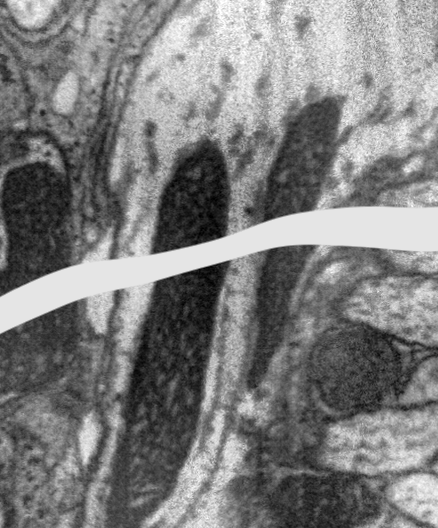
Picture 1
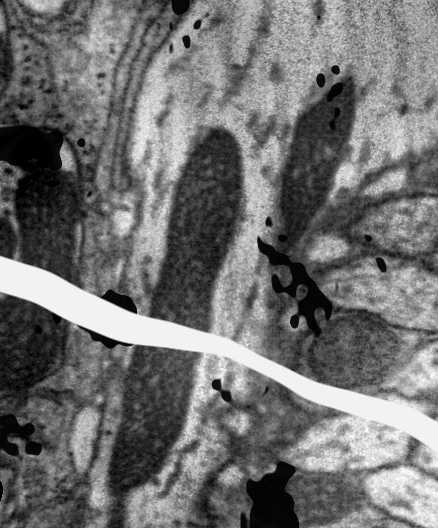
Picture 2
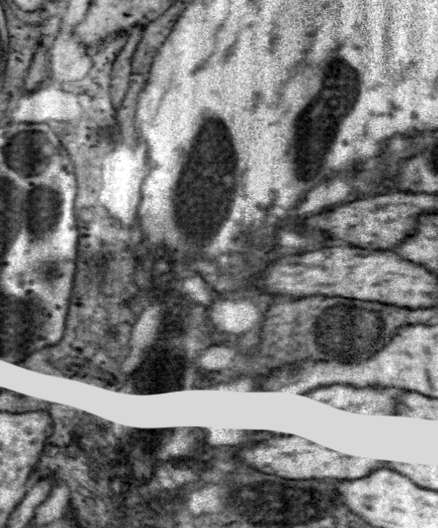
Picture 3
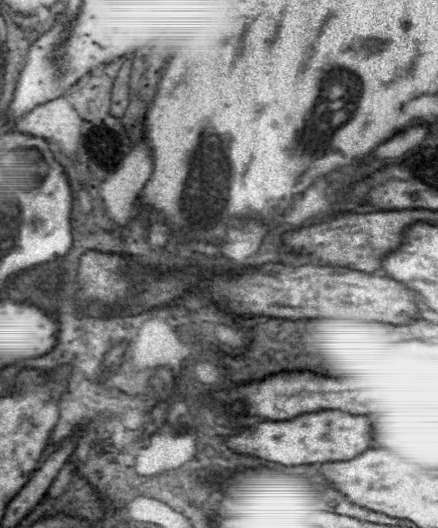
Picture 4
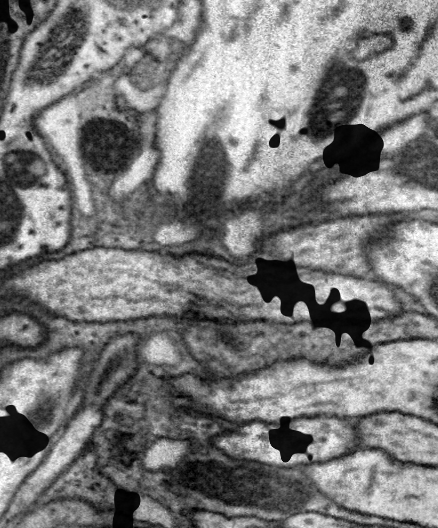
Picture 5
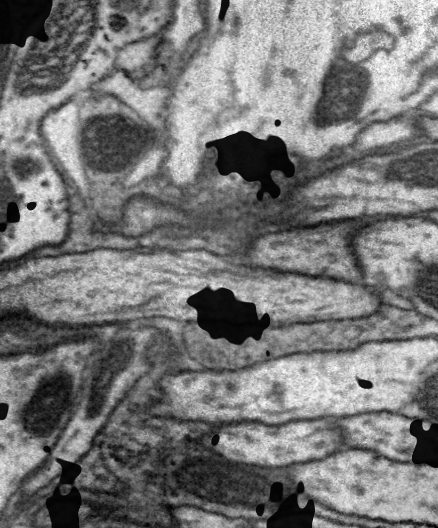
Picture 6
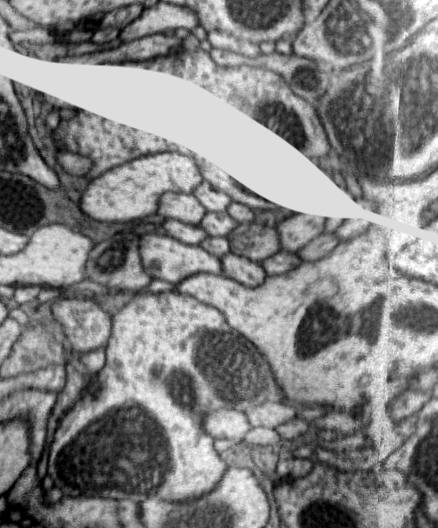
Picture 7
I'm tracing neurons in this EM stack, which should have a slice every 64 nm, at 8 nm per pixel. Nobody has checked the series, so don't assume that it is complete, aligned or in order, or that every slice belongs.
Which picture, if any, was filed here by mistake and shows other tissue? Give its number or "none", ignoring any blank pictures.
7

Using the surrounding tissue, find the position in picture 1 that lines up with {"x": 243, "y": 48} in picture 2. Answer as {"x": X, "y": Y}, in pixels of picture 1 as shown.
{"x": 234, "y": 48}

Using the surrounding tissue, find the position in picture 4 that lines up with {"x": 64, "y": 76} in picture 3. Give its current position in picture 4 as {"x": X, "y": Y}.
{"x": 62, "y": 91}

